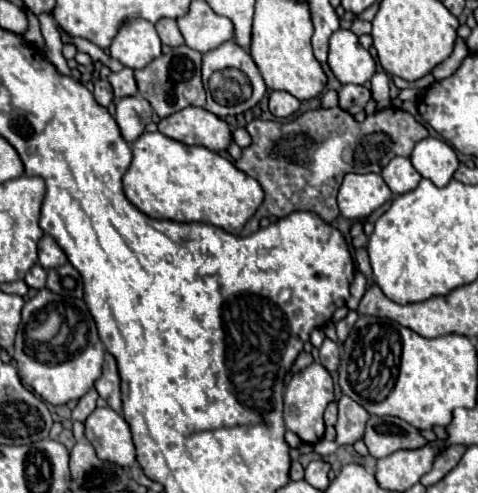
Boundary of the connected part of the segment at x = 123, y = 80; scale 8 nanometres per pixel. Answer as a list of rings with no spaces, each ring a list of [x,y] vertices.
[[[122,68],[116,74],[108,76],[108,82],[114,88],[114,98],[120,100],[124,96],[136,96],[138,88],[136,88],[136,80],[134,80],[134,70],[132,68]]]

